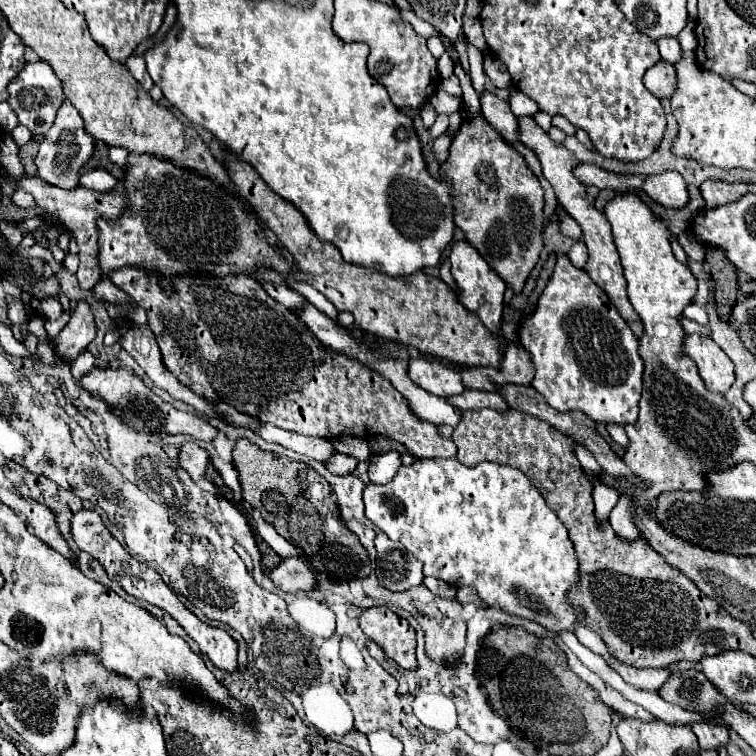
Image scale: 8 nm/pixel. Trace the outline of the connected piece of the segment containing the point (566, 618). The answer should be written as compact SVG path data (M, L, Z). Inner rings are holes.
M434 458L434 460L414 460L410 466L402 466L398 474L388 484L368 484L364 490L364 504L366 504L366 518L380 528L384 534L388 534L390 540L402 542L420 562L424 562L424 576L434 576L438 580L444 580L456 588L460 586L472 586L478 590L480 598L486 604L498 604L502 610L514 616L522 616L528 620L534 620L542 624L546 630L574 630L574 624L578 622L574 610L566 602L566 590L576 584L578 580L578 560L574 558L572 542L568 540L568 530L564 524L558 522L556 514L548 508L540 492L528 482L528 476L512 466L500 466L494 462L480 462L474 468L464 466L458 462L458 458Z

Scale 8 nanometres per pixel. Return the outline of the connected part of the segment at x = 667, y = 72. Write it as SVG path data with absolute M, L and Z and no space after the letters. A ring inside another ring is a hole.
M658 60L644 76L644 84L656 98L672 98L676 92L676 68L668 66L668 62Z

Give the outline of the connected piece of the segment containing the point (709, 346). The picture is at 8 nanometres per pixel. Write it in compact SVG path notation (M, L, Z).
M688 334L682 344L682 354L696 362L708 390L724 394L732 386L734 364L710 336Z

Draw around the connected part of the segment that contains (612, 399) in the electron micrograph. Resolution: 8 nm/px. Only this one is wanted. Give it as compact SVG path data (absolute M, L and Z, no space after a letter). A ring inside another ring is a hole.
M558 254L554 272L538 298L538 306L528 318L522 320L516 342L532 356L534 378L530 386L538 394L542 394L552 408L560 412L580 410L594 422L604 424L626 426L636 422L644 374L644 362L638 354L638 338L634 336L630 326L620 318L618 310L604 294L604 290L600 290L600 286L592 282L586 270L576 268L566 254Z

